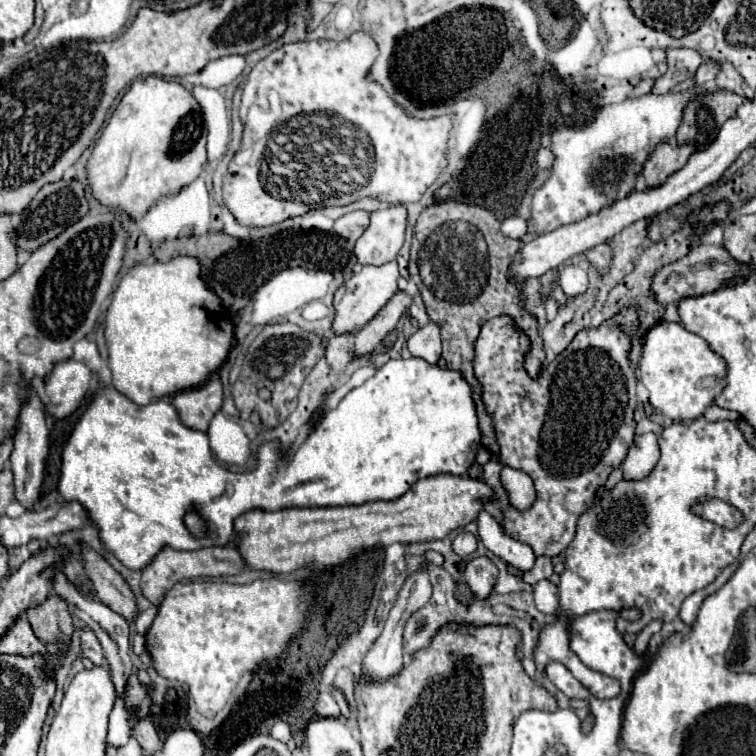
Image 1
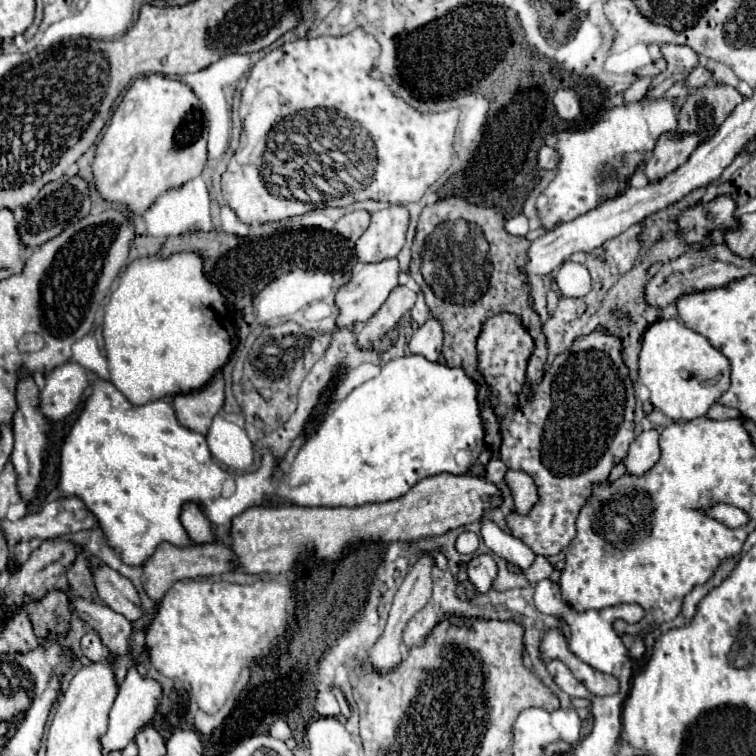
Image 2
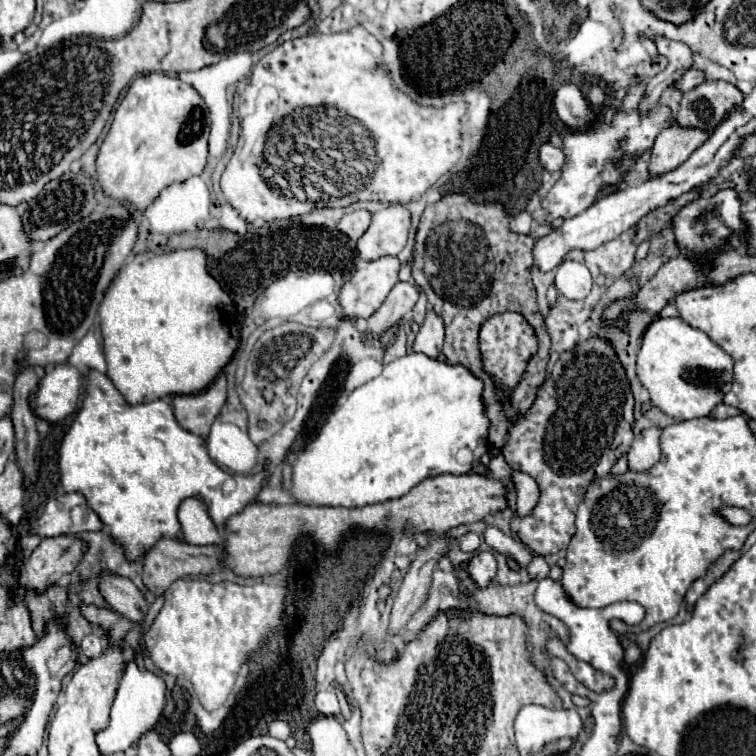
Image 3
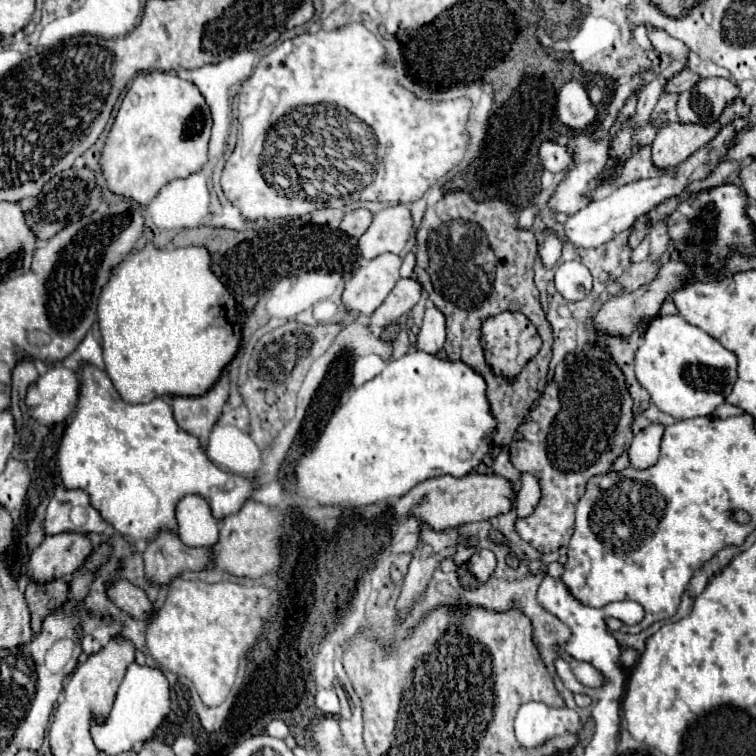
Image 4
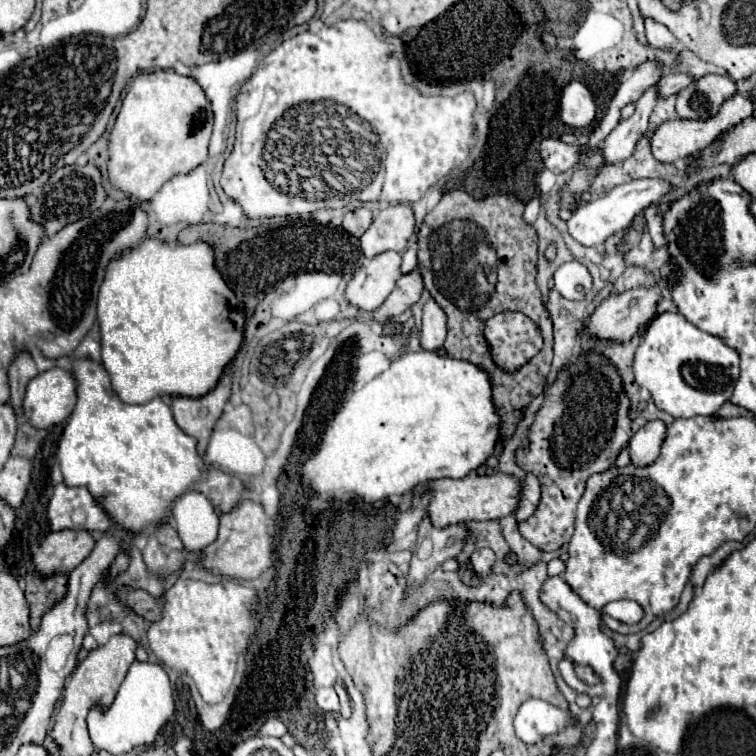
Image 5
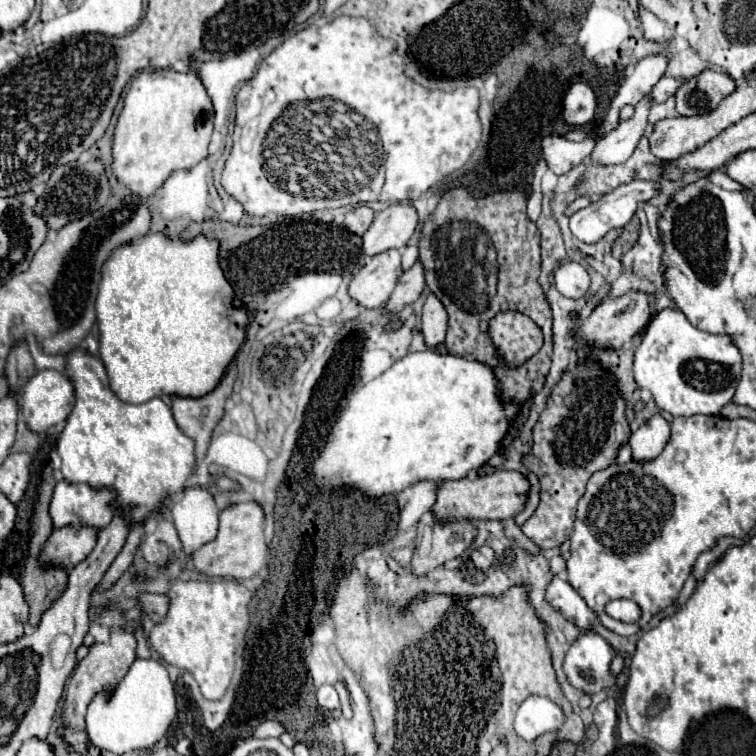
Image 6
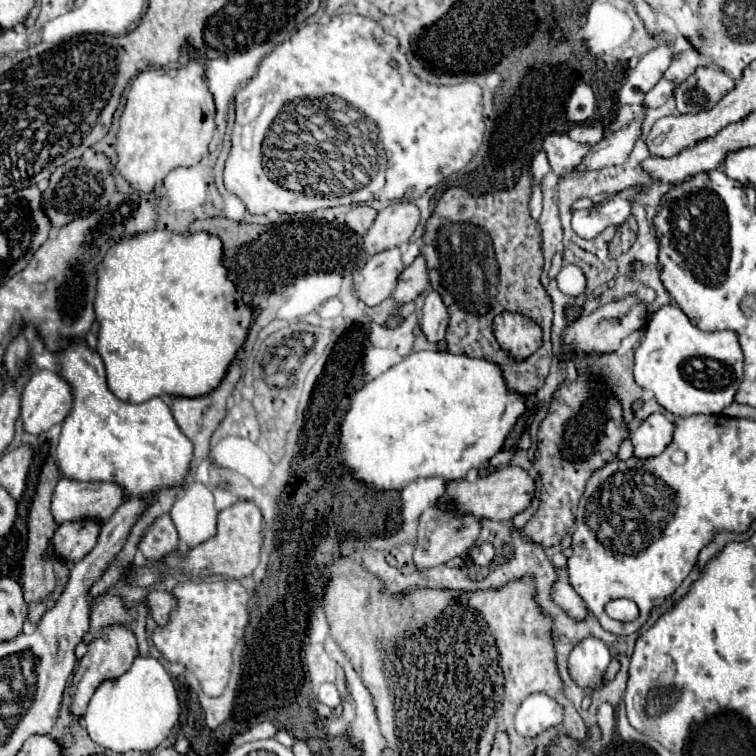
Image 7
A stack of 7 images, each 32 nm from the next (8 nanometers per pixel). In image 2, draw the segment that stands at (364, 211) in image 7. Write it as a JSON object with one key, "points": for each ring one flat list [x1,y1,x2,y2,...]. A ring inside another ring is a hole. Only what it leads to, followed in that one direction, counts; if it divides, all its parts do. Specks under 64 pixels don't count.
{"points":[[356,210,356,212,342,216,336,222,334,230,348,240,358,240,364,234,364,230,368,228,368,224,370,224,370,214,366,210]]}

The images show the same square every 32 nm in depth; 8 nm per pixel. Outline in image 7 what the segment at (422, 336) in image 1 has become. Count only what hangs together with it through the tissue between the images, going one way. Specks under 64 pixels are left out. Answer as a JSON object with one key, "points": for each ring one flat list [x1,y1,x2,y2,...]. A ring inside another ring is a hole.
{"points":[[428,292,424,308,422,308,422,320,420,320,420,328,424,332,424,336,428,338,428,342,440,342,444,340,446,328,448,328,448,310,444,306,444,302,440,300,440,296,436,296,436,292]]}

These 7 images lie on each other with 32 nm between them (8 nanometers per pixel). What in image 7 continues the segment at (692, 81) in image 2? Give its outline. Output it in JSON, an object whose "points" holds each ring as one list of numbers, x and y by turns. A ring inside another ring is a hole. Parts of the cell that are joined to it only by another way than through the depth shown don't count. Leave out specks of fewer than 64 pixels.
{"points":[[660,80,660,82,646,94,644,104,648,104,648,108,658,108,658,106,662,106,662,104,674,94,674,88,676,88,676,84,674,84,672,80]]}

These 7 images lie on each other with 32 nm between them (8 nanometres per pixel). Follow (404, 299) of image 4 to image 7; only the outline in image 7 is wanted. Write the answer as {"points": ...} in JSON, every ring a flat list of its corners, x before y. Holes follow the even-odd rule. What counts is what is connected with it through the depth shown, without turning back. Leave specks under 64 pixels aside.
{"points":[[418,256,412,266,408,266,398,280,398,286,392,294,394,306,400,308,406,302,414,302,428,288,428,270,424,268,424,258]]}

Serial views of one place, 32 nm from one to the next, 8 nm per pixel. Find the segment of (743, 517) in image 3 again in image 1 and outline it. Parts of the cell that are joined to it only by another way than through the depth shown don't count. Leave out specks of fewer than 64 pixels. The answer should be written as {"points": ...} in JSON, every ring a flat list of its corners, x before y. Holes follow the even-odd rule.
{"points":[[716,498,696,502,692,506,692,512,704,520,714,522,714,524,728,528,728,530,736,528,736,524,740,524,740,512,736,512,736,508,732,508,730,504,726,504,722,500,716,500]]}

